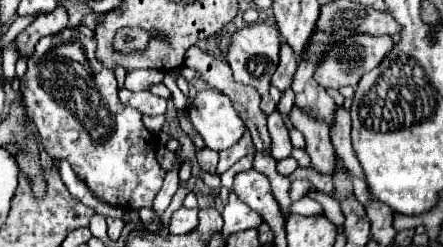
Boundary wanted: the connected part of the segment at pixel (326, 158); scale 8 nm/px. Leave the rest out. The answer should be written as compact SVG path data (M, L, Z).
M294 108L290 112L290 120L306 138L306 152L312 158L312 168L320 174L334 176L336 152L334 152L334 146L330 140L328 124L314 120L312 116L304 114L300 108Z

